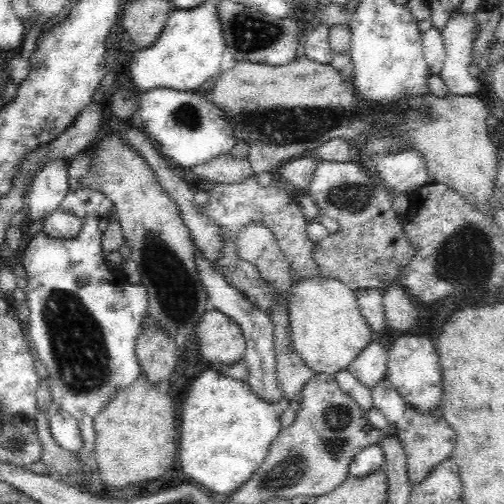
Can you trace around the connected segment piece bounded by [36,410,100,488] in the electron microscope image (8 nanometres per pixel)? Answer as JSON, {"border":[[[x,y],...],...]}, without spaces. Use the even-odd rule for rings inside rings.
{"border":[[[38,410],[38,436],[42,440],[42,454],[40,462],[44,466],[44,476],[50,476],[58,482],[64,482],[68,486],[76,486],[74,478],[78,472],[82,472],[84,478],[88,478],[96,488],[100,488],[100,472],[96,460],[88,460],[88,464],[82,464],[74,452],[64,450],[62,446],[56,444],[50,432],[50,424],[42,410]]]}

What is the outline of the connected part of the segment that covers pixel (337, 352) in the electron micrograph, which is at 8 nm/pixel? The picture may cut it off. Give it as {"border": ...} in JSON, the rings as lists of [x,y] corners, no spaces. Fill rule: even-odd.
{"border":[[[314,276],[300,280],[290,290],[290,328],[292,346],[296,354],[308,364],[314,374],[334,376],[348,370],[348,366],[374,342],[374,332],[366,324],[356,292],[342,280],[330,280]]]}

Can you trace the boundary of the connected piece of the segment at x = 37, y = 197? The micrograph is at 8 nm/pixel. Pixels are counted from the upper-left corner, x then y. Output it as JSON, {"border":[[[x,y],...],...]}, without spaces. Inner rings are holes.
{"border":[[[68,160],[52,162],[32,178],[32,188],[28,192],[28,206],[24,214],[32,222],[46,222],[48,216],[60,210],[68,192],[70,192]]]}

